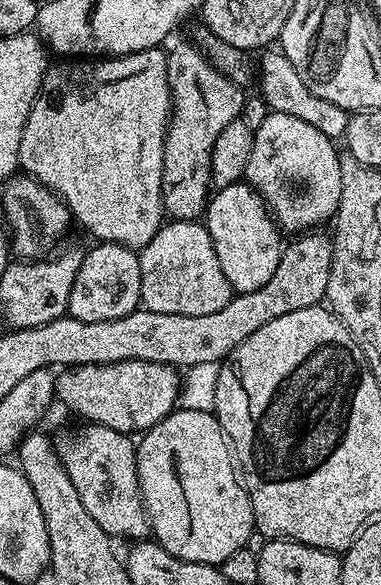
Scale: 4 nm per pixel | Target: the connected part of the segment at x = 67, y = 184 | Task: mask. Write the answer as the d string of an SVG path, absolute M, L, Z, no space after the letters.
M161 47L149 48L133 52L127 56L112 56L109 58L66 58L62 64L54 64L42 73L42 85L34 99L32 110L28 114L28 122L24 122L24 134L20 138L20 154L18 162L21 171L27 176L39 180L46 187L58 193L58 196L70 209L71 217L78 220L91 232L98 242L108 244L122 244L126 248L140 250L148 242L152 242L154 235L164 223L164 209L162 206L162 167L164 166L164 138L166 124L170 121L170 87L168 86L168 66L166 52Z

